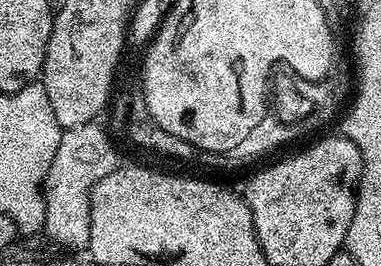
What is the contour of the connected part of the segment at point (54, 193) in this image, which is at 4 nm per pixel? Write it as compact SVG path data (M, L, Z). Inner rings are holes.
M100 123L70 127L61 132L58 139L58 151L46 171L44 180L44 216L43 236L48 236L56 245L65 245L68 249L87 250L90 243L90 195L98 183L110 171L118 168L116 149Z

